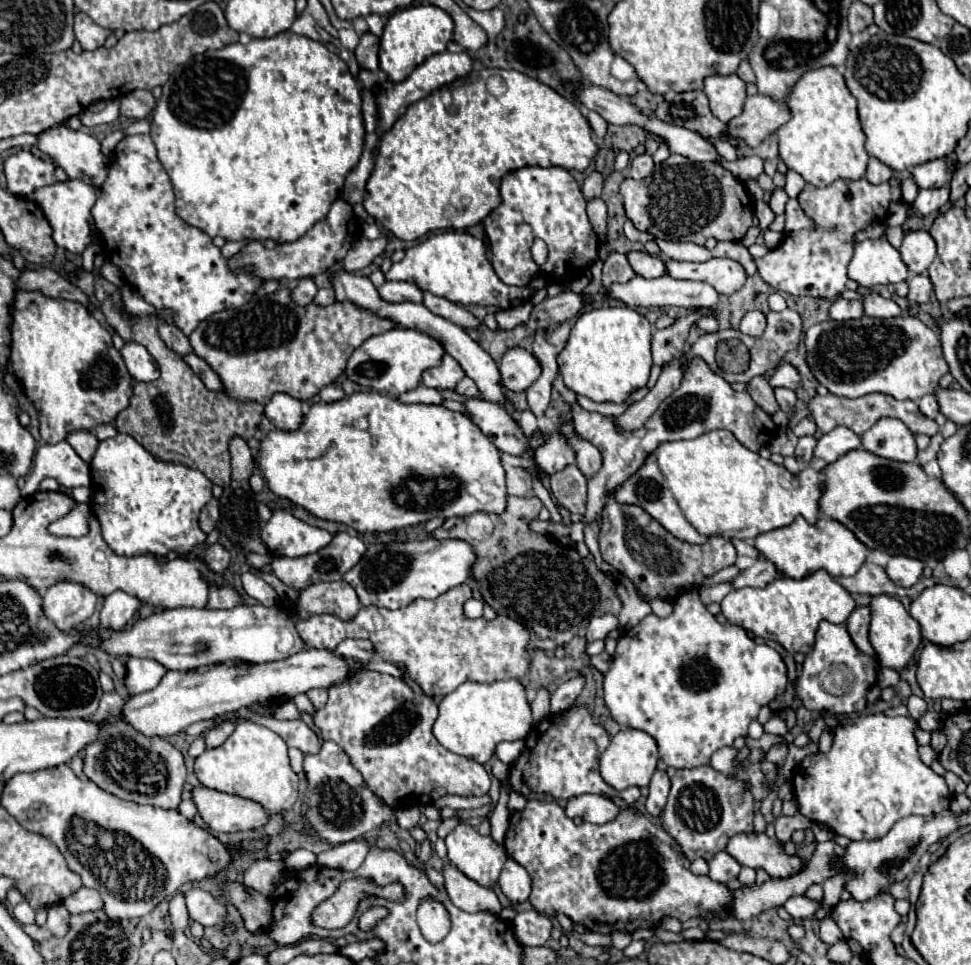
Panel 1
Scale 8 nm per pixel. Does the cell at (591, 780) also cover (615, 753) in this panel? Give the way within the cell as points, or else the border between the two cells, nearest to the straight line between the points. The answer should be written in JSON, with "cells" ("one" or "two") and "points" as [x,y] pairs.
{"cells":"two","points":[[611,737],[609,746],[599,759],[601,777],[607,785],[619,791],[632,786],[639,788]]}

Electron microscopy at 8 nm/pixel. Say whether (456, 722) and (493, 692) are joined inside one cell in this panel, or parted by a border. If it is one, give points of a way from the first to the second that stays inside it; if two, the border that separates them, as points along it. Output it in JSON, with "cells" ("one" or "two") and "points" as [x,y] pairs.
{"cells":"one","points":[[471,704]]}

